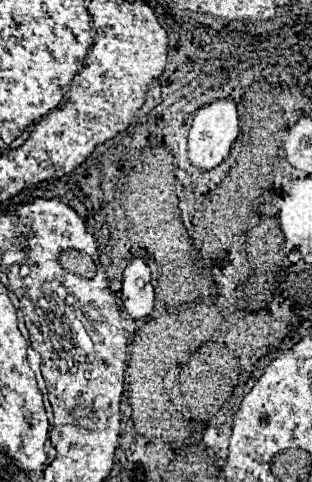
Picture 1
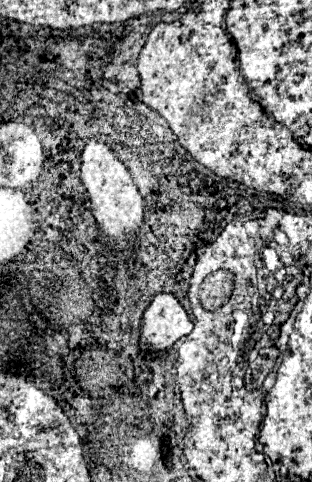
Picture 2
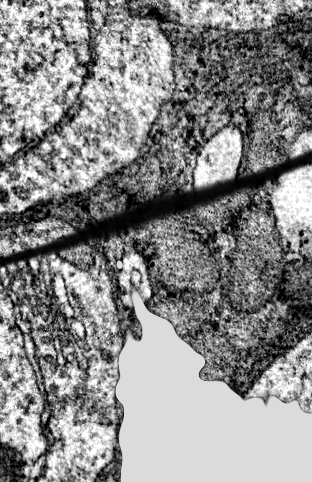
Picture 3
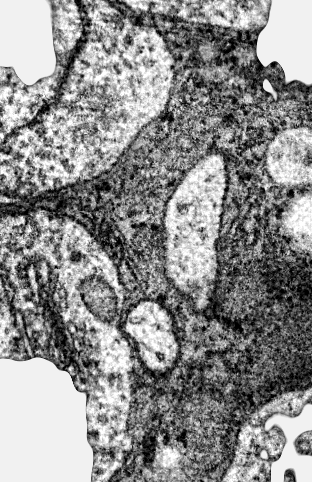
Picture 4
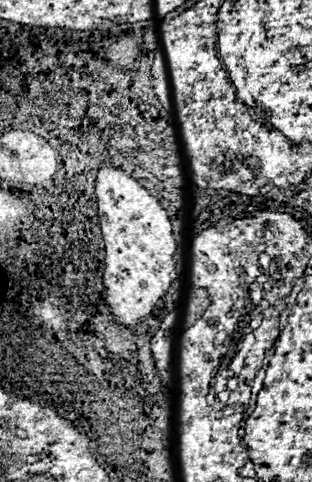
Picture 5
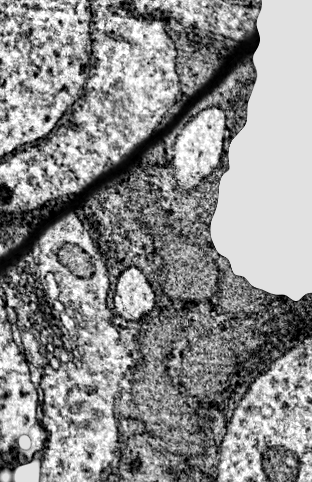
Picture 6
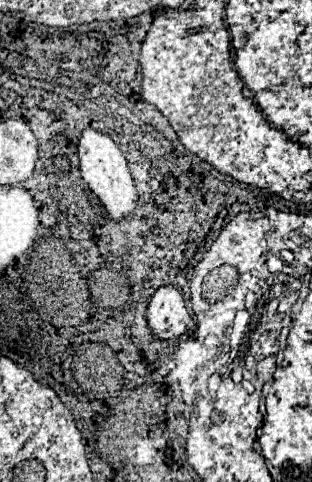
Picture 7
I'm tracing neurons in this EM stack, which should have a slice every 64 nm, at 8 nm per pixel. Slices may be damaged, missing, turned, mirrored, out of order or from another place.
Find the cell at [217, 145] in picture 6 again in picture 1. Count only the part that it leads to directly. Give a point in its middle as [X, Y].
[215, 128]

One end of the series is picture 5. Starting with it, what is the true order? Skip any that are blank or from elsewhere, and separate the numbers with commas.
5, 4, 2, 7, 6, 3, 1

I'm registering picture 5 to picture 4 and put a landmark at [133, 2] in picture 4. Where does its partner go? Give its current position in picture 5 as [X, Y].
[164, 3]

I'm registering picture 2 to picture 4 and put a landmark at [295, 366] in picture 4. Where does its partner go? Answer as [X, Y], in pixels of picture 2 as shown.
[16, 366]

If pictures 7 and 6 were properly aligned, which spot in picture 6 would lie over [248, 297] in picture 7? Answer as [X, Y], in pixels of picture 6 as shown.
[49, 279]

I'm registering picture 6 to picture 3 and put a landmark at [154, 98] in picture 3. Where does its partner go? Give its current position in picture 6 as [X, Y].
[157, 93]

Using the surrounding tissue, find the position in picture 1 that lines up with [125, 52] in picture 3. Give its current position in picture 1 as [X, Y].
[121, 41]

